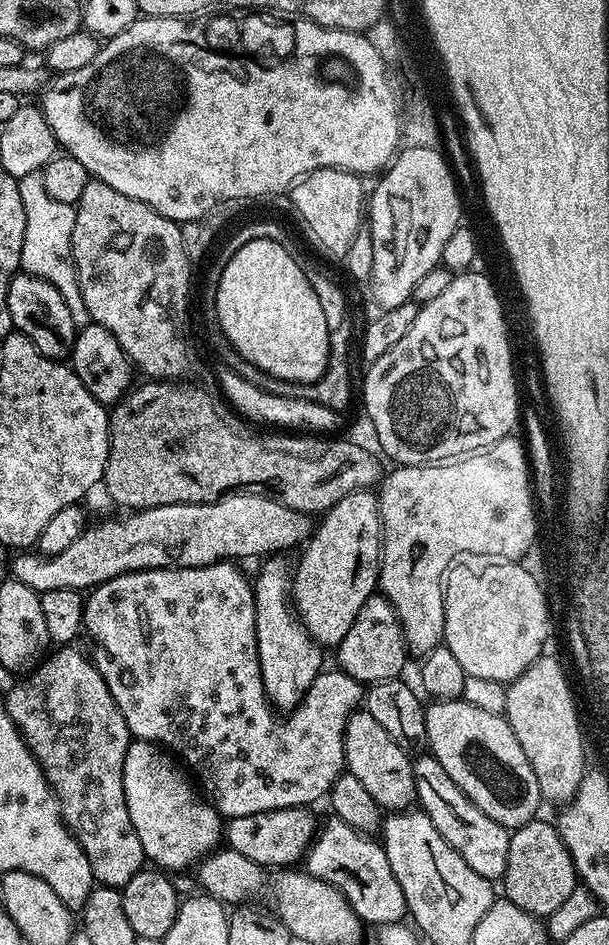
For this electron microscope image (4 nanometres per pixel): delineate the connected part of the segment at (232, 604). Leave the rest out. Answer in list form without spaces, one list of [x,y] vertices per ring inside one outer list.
[[[220,560],[217,564],[207,564],[197,568],[145,568],[142,572],[124,572],[120,576],[110,578],[105,584],[96,585],[87,593],[84,602],[83,631],[86,636],[88,632],[89,638],[92,639],[90,659],[96,665],[98,674],[102,674],[118,710],[122,710],[122,718],[126,722],[129,733],[137,740],[147,740],[148,743],[175,754],[183,761],[186,768],[186,763],[188,763],[187,771],[195,777],[198,784],[198,779],[200,779],[199,787],[202,789],[203,795],[224,818],[262,814],[283,808],[302,808],[315,805],[315,800],[323,801],[334,786],[336,779],[346,771],[344,767],[344,727],[353,712],[361,707],[366,695],[365,685],[361,684],[359,680],[350,678],[345,672],[322,670],[318,674],[318,678],[314,678],[310,690],[302,698],[299,706],[283,718],[278,715],[277,709],[272,707],[264,692],[260,677],[258,646],[256,645],[256,594],[249,577],[247,580],[243,570],[236,564],[239,563],[232,560]]]

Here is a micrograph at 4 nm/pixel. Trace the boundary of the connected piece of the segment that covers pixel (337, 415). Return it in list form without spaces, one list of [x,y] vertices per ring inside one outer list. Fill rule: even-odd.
[[[222,364],[216,372],[217,389],[223,399],[244,419],[258,426],[267,426],[288,432],[307,432],[310,434],[334,434],[341,428],[344,420],[341,411],[328,407],[324,402],[316,403],[315,399],[297,398],[290,394],[280,396],[262,390],[234,369]]]

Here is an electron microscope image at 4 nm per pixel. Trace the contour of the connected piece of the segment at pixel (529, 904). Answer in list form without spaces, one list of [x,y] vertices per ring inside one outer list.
[[[537,818],[530,821],[529,824],[524,824],[521,828],[515,829],[511,833],[510,854],[506,854],[506,870],[502,877],[503,884],[503,899],[514,902],[514,906],[526,910],[531,916],[549,918],[548,916],[554,915],[571,898],[572,891],[578,888],[576,867],[566,850],[566,846],[562,842],[562,838],[558,834],[555,823],[548,821],[547,824],[543,818]]]

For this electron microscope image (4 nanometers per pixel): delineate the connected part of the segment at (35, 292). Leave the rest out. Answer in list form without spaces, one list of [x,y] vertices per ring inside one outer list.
[[[23,270],[17,272],[6,294],[6,306],[10,306],[13,329],[30,338],[30,342],[34,342],[34,346],[38,346],[46,358],[64,362],[71,357],[78,326],[74,318],[70,318],[70,306],[66,306],[62,294],[58,294],[50,282]]]

